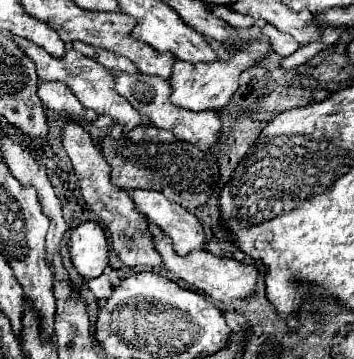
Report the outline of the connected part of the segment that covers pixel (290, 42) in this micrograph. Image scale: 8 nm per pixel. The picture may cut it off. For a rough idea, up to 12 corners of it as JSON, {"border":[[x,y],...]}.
{"border":[[264,23],[262,33],[270,37],[272,49],[282,57],[298,49],[288,33]]}

